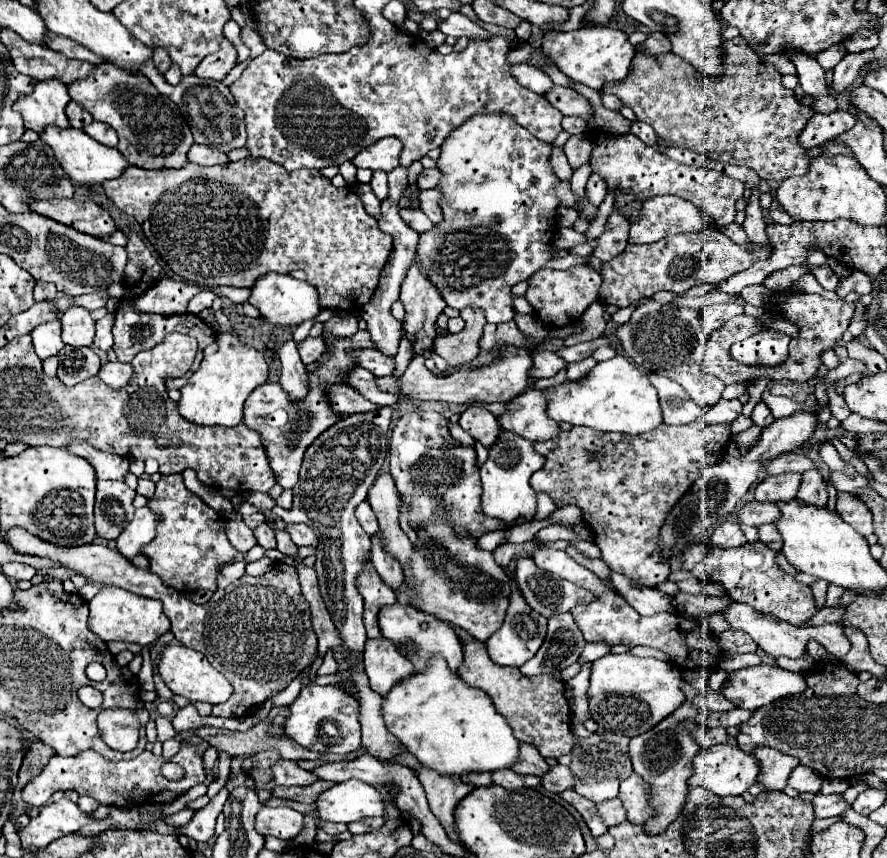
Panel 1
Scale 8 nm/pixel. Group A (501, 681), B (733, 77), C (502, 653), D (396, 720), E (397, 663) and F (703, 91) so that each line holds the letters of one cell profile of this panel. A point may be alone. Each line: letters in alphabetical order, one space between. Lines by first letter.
A
B F
C
D
E

